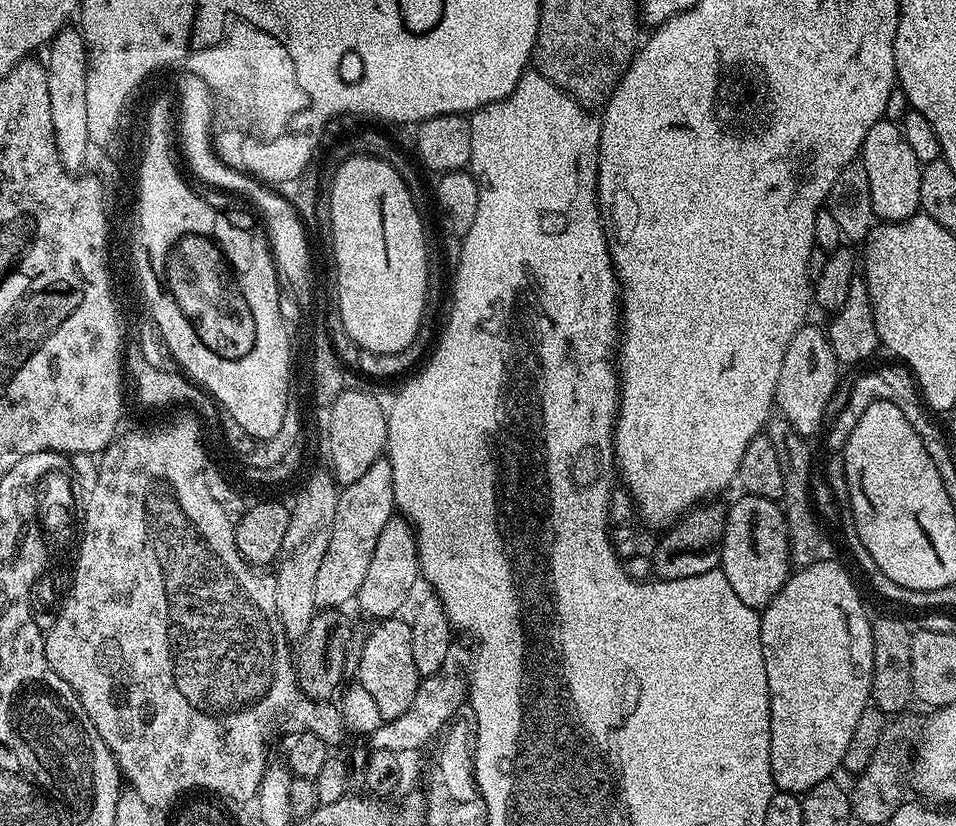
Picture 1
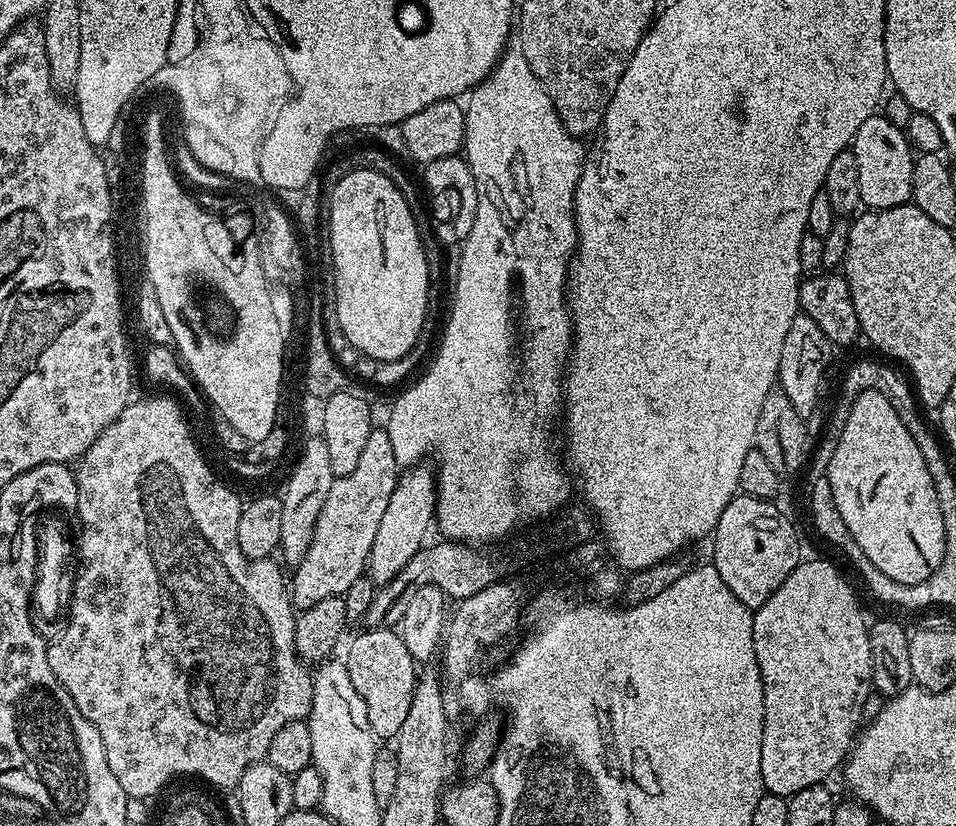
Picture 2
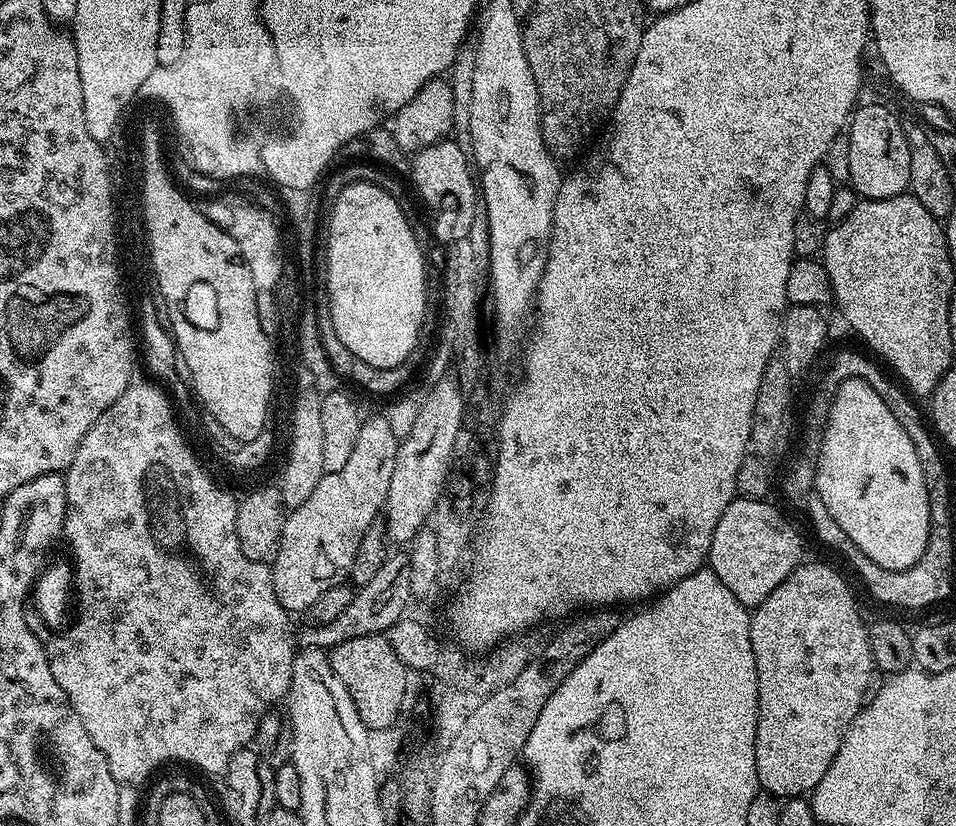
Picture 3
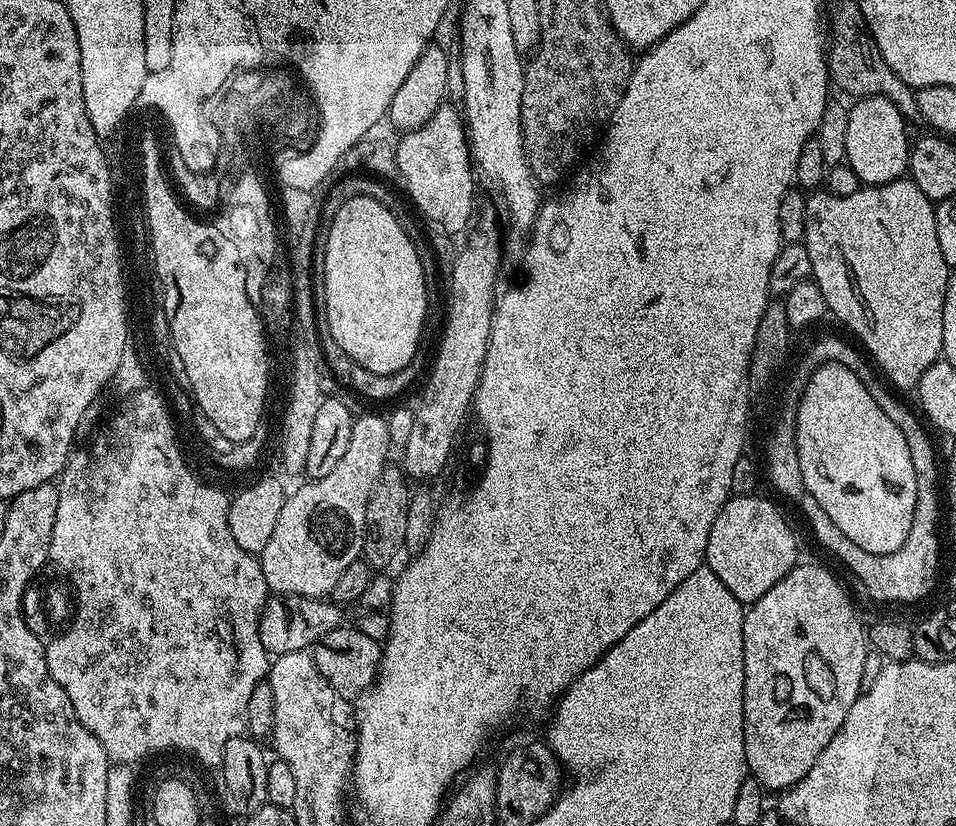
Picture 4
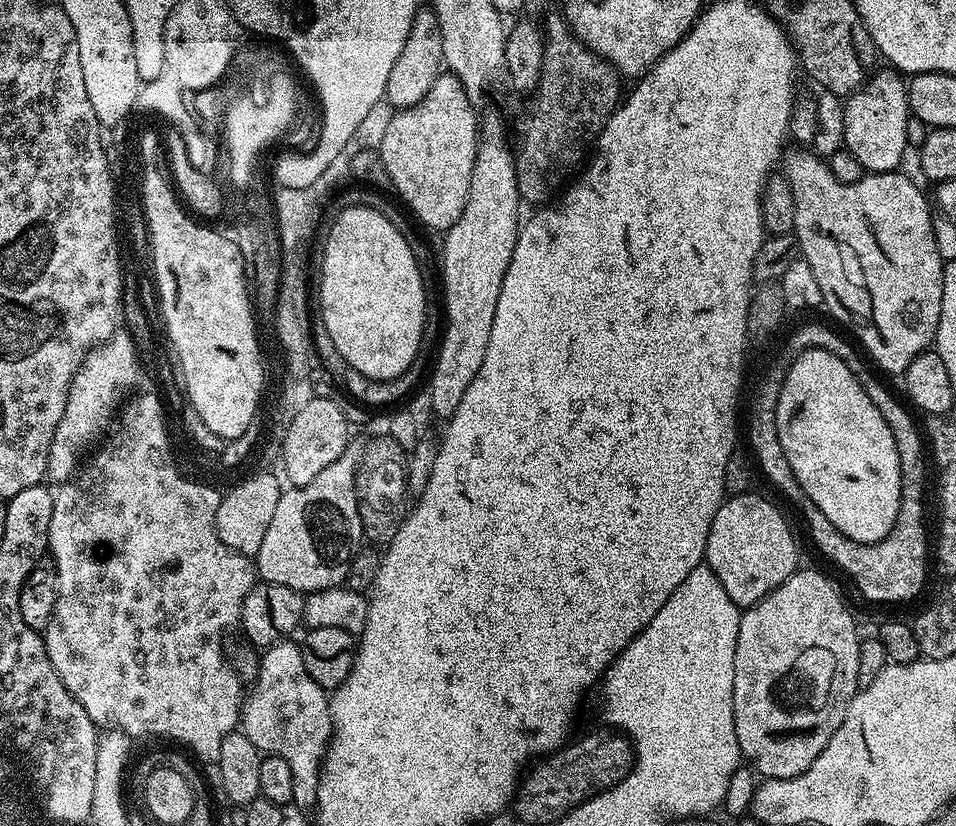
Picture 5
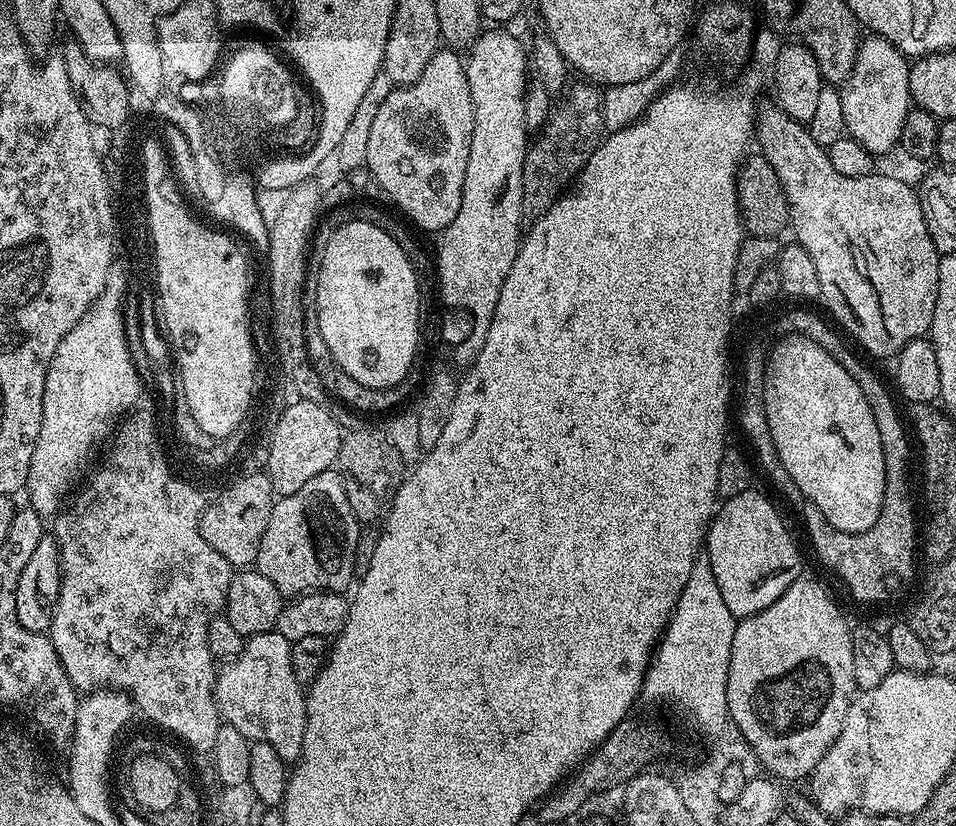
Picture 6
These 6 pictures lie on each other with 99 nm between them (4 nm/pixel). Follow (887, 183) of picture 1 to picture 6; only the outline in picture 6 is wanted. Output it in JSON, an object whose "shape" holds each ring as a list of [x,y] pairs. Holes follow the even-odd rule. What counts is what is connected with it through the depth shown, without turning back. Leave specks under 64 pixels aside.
{"shape":[[[865,35],[859,43],[852,72],[839,89],[842,98],[844,131],[857,140],[863,148],[880,158],[883,152],[894,149],[900,143],[902,122],[912,104],[910,94],[909,57],[904,56],[886,38]]]}

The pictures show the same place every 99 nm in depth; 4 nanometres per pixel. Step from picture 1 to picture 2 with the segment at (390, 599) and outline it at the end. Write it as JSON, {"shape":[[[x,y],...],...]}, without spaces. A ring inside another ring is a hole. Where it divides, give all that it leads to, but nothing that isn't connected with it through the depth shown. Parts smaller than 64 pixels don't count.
{"shape":[[[421,462],[401,471],[394,494],[390,494],[390,502],[386,502],[386,514],[382,514],[366,565],[367,575],[376,586],[389,584],[398,570],[402,570],[402,566],[406,566],[406,562],[410,562],[410,558],[414,558],[414,554],[418,554],[429,539],[428,527],[433,527],[436,515],[436,473],[426,465]]]}

